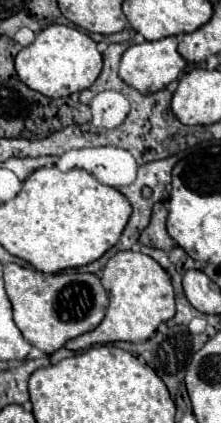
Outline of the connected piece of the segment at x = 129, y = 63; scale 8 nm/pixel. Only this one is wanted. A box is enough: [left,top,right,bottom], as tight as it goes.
[119,37,185,93]

